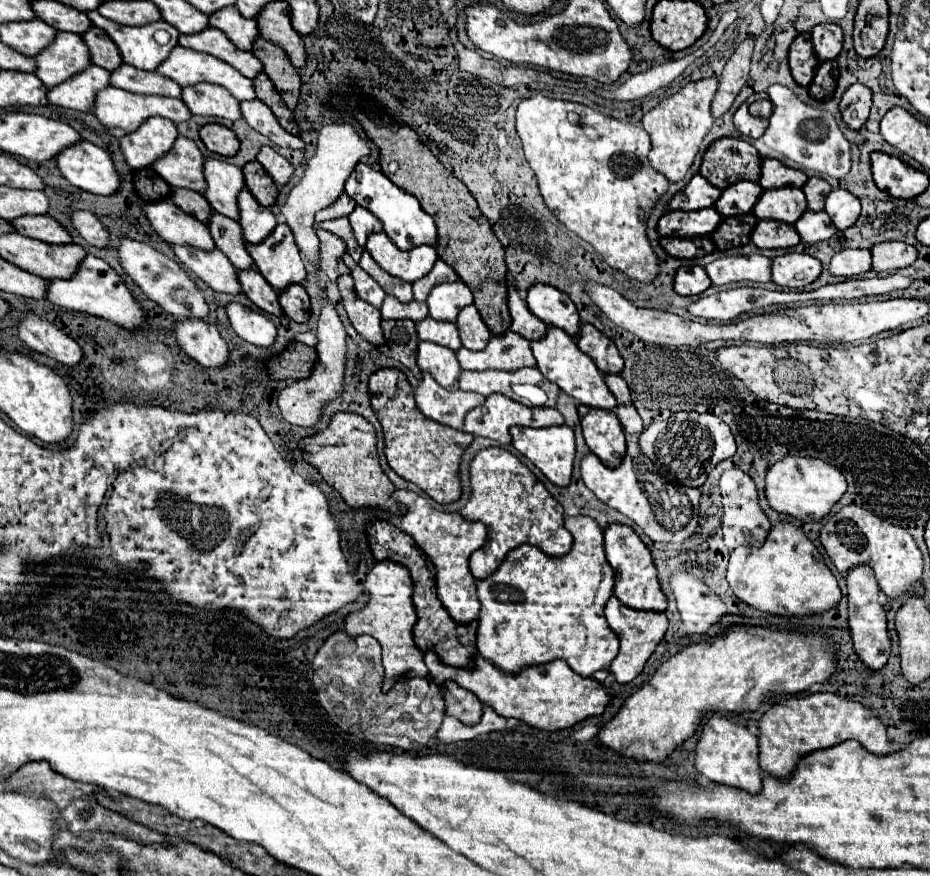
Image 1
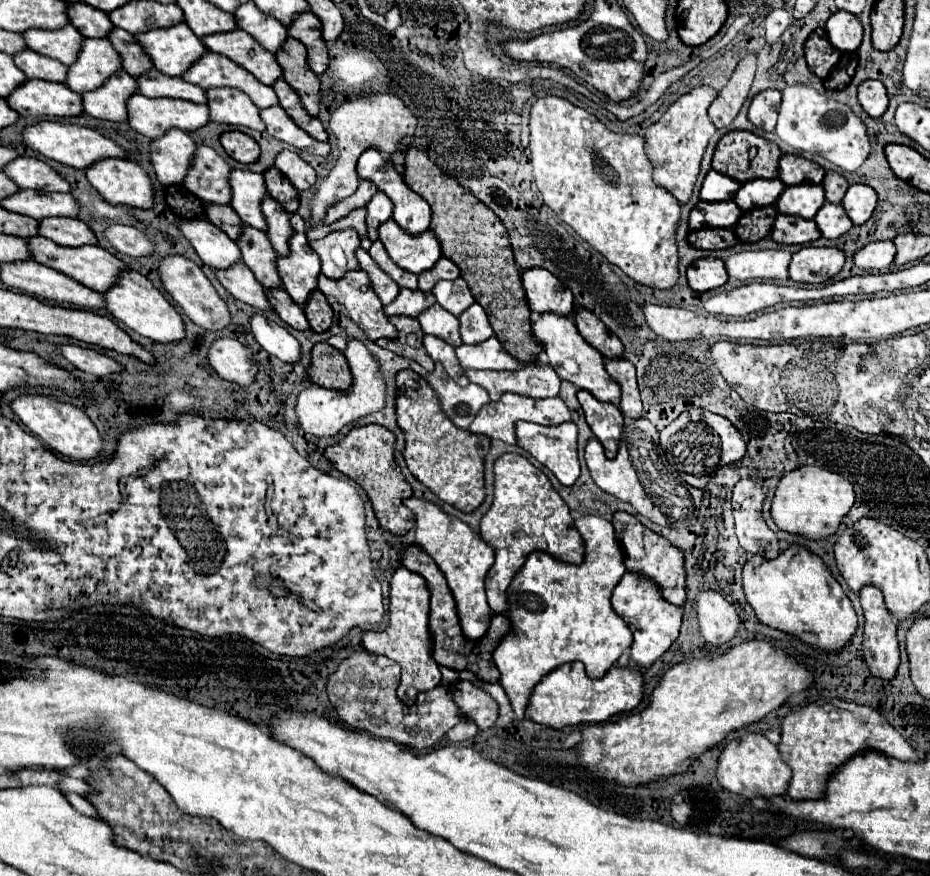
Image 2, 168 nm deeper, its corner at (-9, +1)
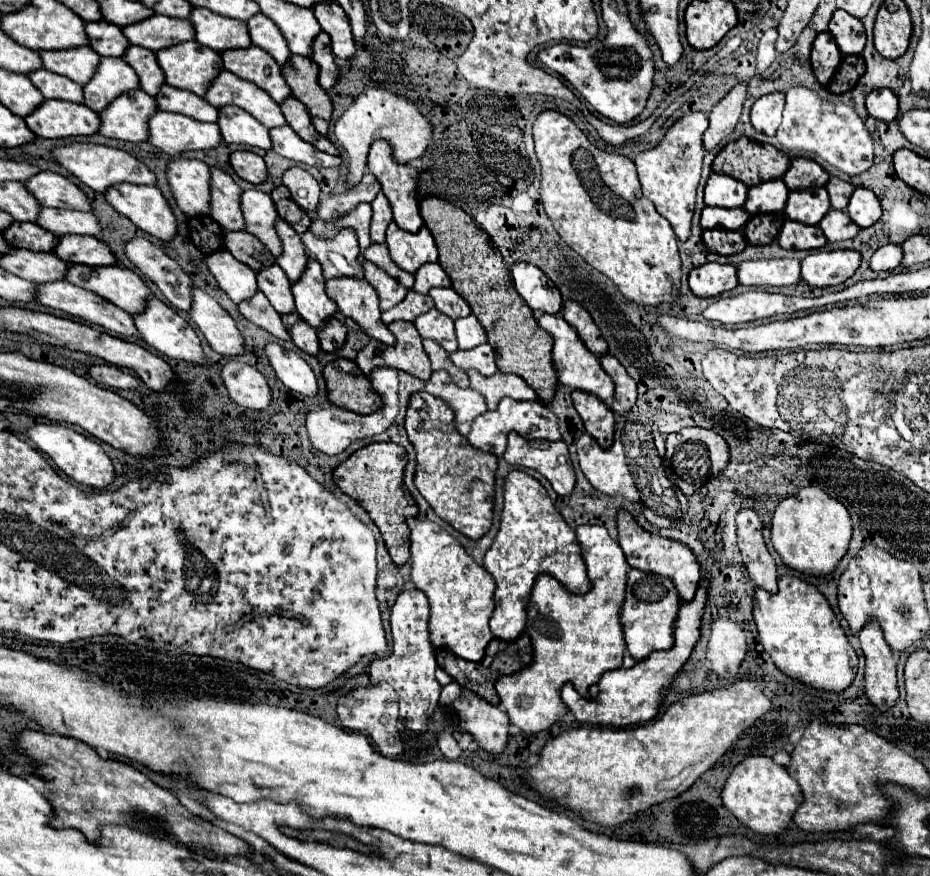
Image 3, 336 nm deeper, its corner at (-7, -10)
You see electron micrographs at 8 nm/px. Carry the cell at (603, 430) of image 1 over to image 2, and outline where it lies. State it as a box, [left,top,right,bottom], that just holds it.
[578,390,624,458]

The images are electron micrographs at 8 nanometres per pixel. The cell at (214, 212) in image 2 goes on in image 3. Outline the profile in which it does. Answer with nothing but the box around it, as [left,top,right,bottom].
[224,231,276,271]

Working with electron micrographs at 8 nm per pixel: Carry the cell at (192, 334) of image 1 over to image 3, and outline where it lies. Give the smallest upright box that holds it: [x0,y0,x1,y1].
[222,359,272,411]

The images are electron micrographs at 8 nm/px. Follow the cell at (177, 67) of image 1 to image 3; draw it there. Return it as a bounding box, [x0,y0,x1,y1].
[204,71,286,129]

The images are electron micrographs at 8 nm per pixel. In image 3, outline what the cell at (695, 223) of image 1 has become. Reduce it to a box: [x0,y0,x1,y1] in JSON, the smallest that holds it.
[700,207,750,231]

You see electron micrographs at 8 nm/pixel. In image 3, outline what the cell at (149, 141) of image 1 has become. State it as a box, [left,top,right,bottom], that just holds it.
[168,159,210,217]

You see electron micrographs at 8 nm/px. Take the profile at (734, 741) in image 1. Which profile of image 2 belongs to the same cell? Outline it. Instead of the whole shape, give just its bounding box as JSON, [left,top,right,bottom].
[716,732,792,798]

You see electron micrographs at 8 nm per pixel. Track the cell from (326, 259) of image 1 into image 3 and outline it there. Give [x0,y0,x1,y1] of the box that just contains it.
[302,227,364,279]

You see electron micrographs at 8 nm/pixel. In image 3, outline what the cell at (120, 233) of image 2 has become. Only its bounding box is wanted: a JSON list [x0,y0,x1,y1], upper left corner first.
[126,239,194,311]

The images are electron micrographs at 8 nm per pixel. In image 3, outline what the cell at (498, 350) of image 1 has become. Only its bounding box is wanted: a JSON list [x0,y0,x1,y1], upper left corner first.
[450,343,496,375]

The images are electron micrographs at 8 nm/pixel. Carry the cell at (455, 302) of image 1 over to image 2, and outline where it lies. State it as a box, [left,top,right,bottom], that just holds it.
[432,278,476,316]

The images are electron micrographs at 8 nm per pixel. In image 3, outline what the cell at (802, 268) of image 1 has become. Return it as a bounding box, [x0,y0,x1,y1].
[802,249,862,287]

